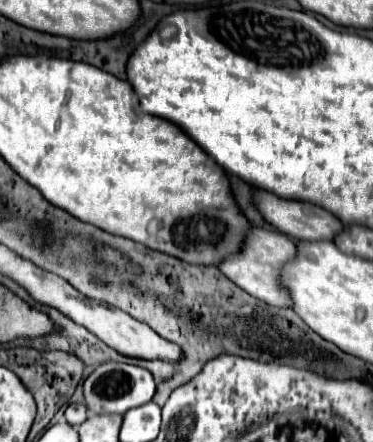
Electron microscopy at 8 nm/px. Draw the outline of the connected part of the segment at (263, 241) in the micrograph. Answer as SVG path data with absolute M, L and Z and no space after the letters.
M253 227L251 235L245 241L245 247L239 255L231 255L227 261L219 265L221 273L225 273L233 283L237 283L241 289L245 289L249 295L265 301L273 307L293 307L289 299L289 291L285 291L281 283L281 267L289 263L289 259L297 257L297 247L287 237L275 231L265 231L261 227Z

